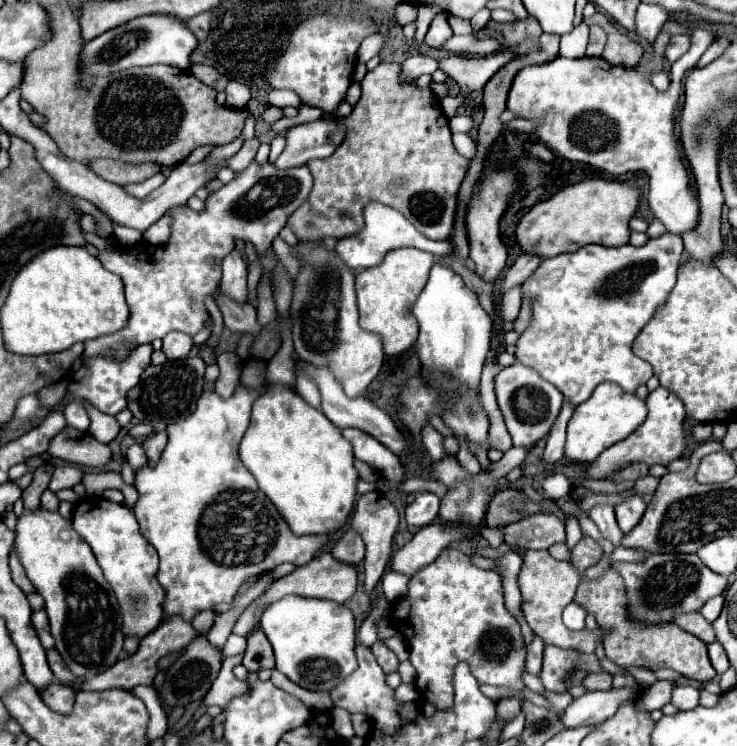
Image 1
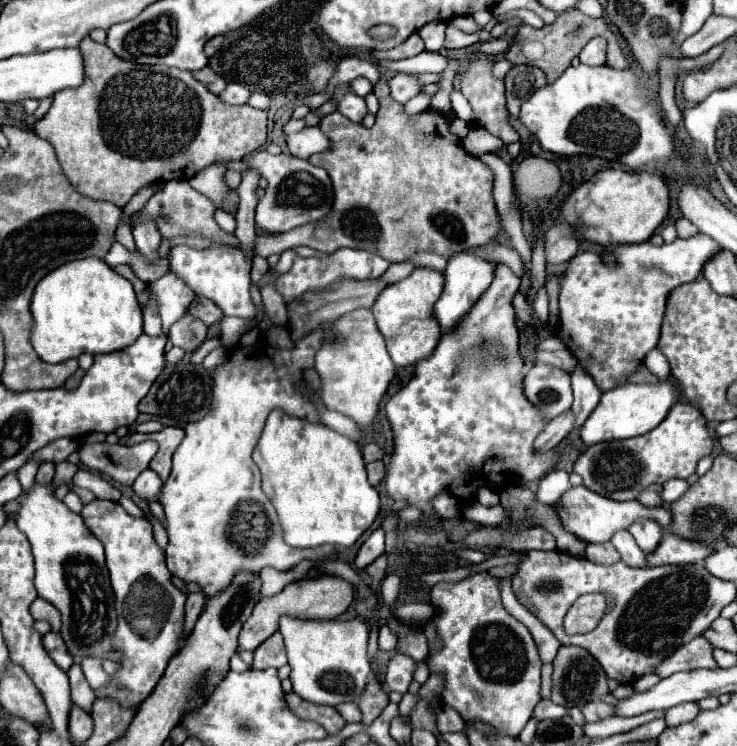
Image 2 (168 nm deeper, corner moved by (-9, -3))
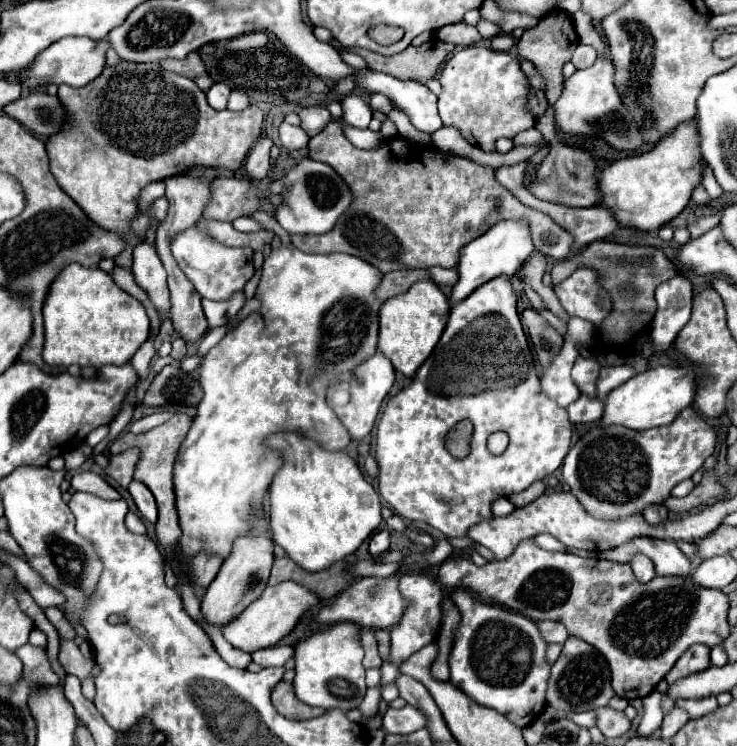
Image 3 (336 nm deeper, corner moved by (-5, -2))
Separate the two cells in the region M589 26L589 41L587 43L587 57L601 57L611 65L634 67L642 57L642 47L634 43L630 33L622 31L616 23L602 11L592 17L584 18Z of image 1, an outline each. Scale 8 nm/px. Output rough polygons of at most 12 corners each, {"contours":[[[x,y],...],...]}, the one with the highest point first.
{"contours":[[[607,14],[584,18],[598,25],[607,41],[601,55],[615,66],[634,67],[644,59],[642,47],[628,39]],[[589,26],[587,57],[601,57],[607,36],[602,27]]]}

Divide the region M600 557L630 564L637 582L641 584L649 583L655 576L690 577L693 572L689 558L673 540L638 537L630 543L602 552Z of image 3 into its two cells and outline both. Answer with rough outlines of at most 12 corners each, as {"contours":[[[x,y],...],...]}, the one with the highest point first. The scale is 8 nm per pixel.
{"contours":[[[638,537],[600,557],[630,564],[649,558],[656,576],[690,577],[692,563],[673,540]],[[638,554],[630,562],[633,574],[641,584],[656,576],[649,558]]]}

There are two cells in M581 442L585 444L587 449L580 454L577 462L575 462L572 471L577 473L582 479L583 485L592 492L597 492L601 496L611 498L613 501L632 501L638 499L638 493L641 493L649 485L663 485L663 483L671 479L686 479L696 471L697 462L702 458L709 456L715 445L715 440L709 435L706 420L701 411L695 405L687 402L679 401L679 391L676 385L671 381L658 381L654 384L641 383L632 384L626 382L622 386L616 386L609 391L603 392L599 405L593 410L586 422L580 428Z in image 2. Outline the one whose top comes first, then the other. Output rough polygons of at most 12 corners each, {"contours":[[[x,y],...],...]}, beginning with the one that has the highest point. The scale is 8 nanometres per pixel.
{"contours":[[[671,381],[603,392],[588,447],[648,434],[678,400]],[[678,400],[648,434],[588,446],[572,471],[613,501],[694,474],[715,440]]]}

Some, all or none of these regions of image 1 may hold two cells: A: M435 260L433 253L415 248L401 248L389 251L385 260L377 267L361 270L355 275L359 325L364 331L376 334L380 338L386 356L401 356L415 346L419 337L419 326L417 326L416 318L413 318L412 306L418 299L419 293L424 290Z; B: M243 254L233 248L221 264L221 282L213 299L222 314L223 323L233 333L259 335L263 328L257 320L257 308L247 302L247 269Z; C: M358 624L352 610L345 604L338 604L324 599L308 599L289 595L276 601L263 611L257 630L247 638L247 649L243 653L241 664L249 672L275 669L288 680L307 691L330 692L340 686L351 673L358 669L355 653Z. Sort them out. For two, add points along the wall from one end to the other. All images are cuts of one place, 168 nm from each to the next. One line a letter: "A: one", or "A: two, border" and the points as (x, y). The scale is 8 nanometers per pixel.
A: one
B: two, border (219, 289), (233, 300), (246, 302)
C: two, border (259, 628), (266, 635), (273, 650), (274, 668)

